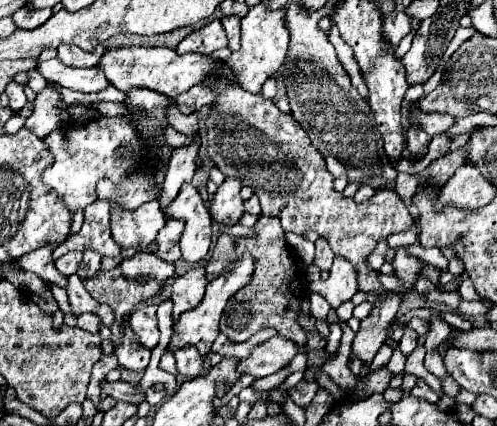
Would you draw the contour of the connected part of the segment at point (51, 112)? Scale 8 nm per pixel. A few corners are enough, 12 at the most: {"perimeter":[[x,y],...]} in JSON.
{"perimeter":[[58,84],[36,94],[24,128],[44,138],[70,120]]}

